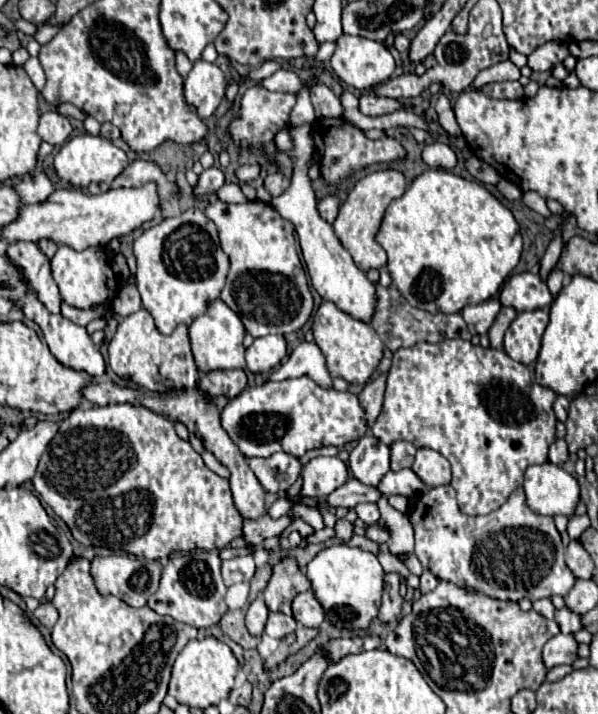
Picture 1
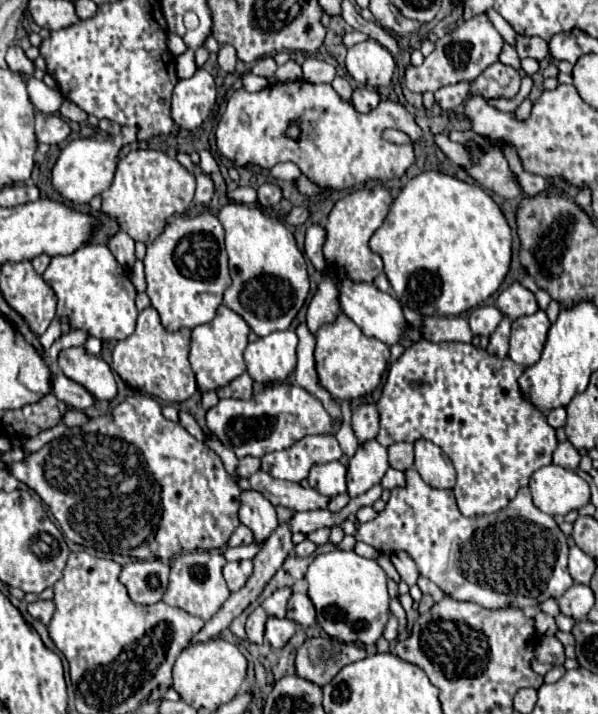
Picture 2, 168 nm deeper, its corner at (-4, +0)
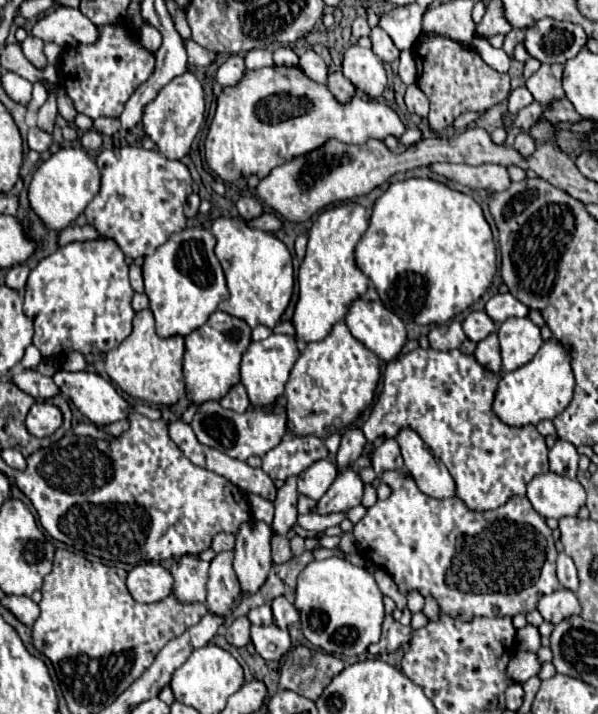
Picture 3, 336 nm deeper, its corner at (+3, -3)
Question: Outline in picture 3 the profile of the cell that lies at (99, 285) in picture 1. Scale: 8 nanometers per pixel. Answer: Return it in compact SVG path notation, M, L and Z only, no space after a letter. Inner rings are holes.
M113 238L71 242L57 248L31 270L23 294L23 312L33 320L35 328L35 348L39 348L43 358L57 358L63 352L99 354L117 348L131 334L131 322L135 316L131 308L133 294L135 292L129 284L129 266L125 264L125 256Z

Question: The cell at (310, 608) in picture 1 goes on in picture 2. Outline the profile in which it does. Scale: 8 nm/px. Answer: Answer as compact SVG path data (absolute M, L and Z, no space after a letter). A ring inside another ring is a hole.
M292 593L288 617L292 621L300 623L302 627L308 627L308 625L316 623L316 609L314 609L314 603L310 601L310 597L304 595L304 593Z

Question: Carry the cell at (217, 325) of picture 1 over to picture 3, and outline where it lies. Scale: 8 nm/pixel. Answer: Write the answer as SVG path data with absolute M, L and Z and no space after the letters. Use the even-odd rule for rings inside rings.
M213 312L201 328L193 330L185 338L185 360L183 374L187 386L187 398L193 404L209 400L221 400L239 382L239 364L251 344L251 328L245 320L229 316L225 312Z

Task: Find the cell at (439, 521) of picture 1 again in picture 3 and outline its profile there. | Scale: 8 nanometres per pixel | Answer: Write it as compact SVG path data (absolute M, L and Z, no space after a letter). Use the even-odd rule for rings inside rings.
M401 470L385 472L381 480L391 486L393 494L387 500L377 500L375 506L367 508L367 514L353 528L353 536L357 540L359 554L383 568L393 578L401 594L409 594L411 590L417 590L421 596L429 594L435 598L443 614L459 620L473 620L477 616L495 618L499 614L527 614L535 610L541 596L559 590L559 580L555 576L557 550L551 528L545 524L543 516L533 510L525 496L515 496L497 510L475 512L469 510L459 498L437 500L423 494L415 480ZM451 546L457 550L453 558L449 558Z

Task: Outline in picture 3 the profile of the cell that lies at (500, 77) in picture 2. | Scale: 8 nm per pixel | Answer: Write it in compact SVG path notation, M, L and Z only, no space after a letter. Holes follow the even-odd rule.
M423 32L413 46L413 56L417 62L417 86L429 98L427 120L433 132L451 126L451 122L463 112L489 110L509 96L509 74L495 72L481 60L477 50L463 46L457 40Z

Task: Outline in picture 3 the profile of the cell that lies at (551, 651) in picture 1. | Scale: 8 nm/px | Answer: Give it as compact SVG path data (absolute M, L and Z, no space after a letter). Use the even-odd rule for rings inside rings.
M515 652L505 668L505 674L509 676L509 680L513 684L523 684L525 680L529 680L531 676L539 674L539 660L537 654L533 652Z

